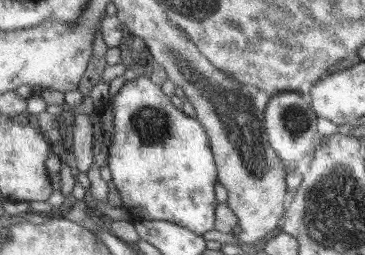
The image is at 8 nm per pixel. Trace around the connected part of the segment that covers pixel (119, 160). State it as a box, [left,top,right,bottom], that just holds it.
[108,75,217,235]

